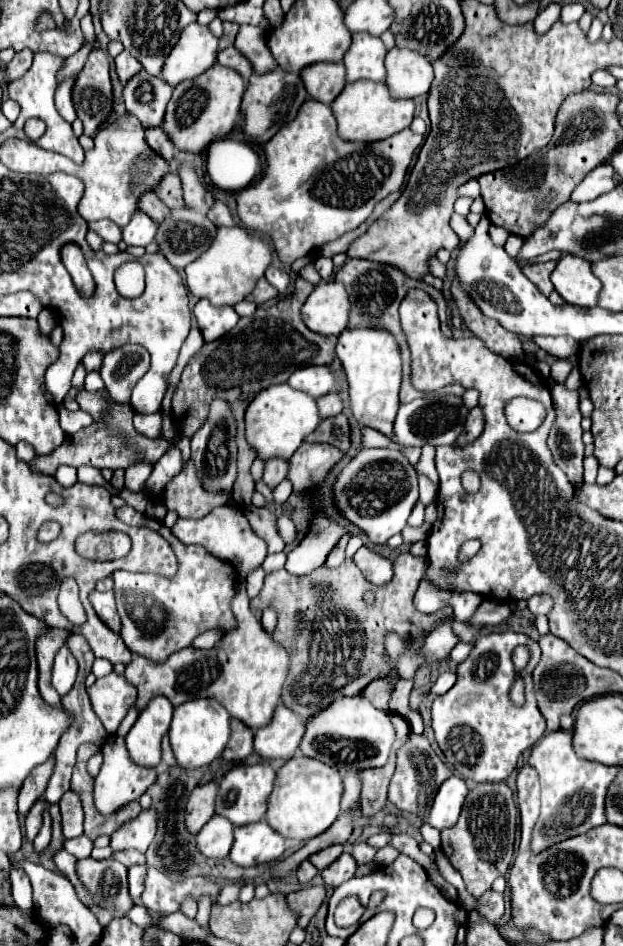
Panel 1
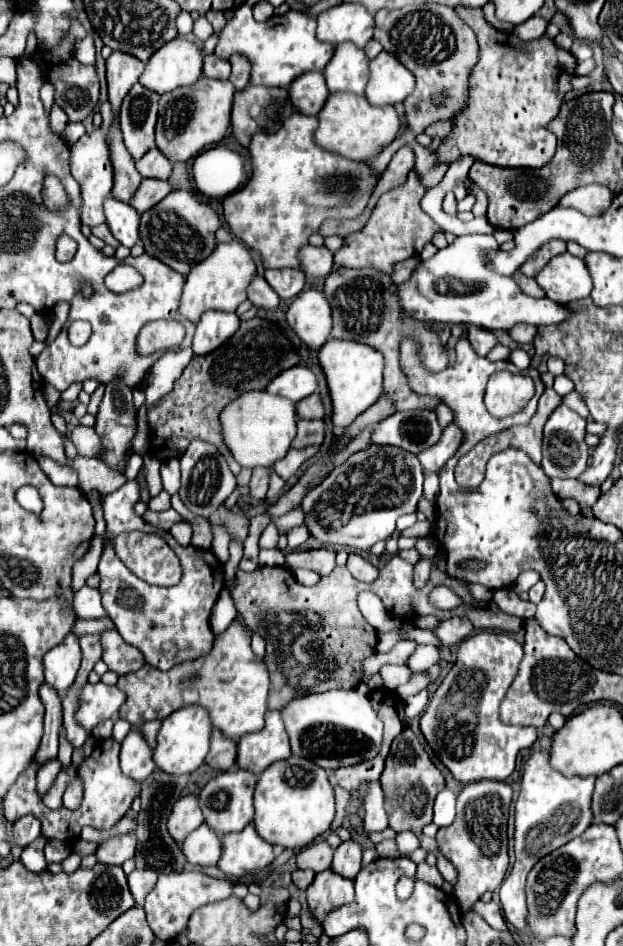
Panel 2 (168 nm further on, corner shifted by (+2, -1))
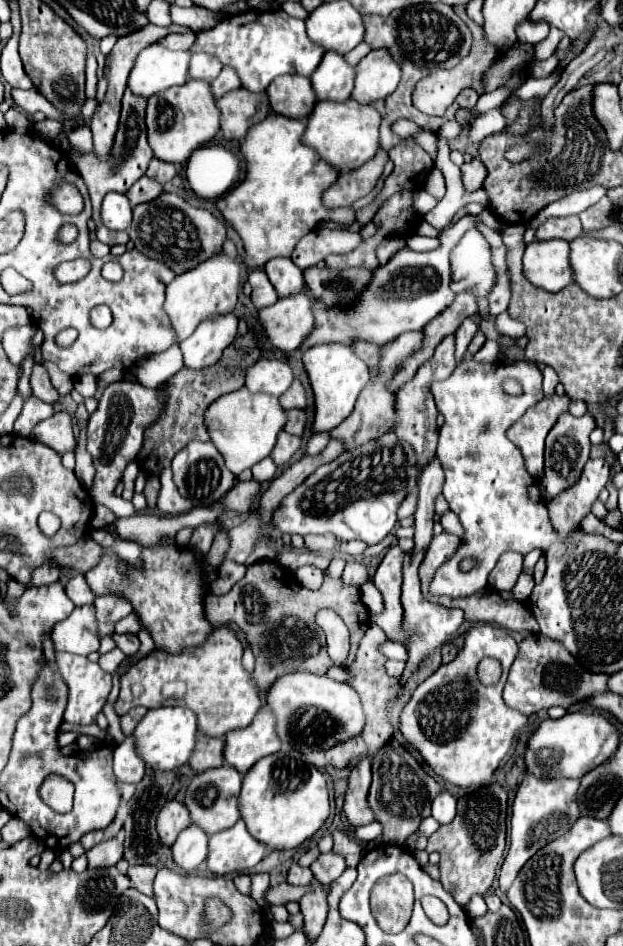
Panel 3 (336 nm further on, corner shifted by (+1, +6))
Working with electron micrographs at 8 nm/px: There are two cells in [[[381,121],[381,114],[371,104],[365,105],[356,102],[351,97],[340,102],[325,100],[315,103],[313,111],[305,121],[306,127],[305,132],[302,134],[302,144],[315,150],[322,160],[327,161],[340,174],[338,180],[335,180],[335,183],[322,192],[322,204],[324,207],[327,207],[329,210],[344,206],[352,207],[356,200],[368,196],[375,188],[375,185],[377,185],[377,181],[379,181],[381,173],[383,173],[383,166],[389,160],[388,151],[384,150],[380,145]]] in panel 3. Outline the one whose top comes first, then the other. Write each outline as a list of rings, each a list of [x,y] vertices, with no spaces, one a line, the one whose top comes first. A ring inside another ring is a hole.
[[[351,97],[340,102],[317,101],[306,118],[302,144],[315,150],[339,174],[351,172],[366,164],[378,152],[381,121],[381,114],[371,104],[356,102]]]
[[[381,145],[378,152],[363,166],[340,174],[338,180],[322,192],[322,204],[329,210],[340,207],[352,207],[356,200],[368,196],[373,191],[386,165],[388,151]]]

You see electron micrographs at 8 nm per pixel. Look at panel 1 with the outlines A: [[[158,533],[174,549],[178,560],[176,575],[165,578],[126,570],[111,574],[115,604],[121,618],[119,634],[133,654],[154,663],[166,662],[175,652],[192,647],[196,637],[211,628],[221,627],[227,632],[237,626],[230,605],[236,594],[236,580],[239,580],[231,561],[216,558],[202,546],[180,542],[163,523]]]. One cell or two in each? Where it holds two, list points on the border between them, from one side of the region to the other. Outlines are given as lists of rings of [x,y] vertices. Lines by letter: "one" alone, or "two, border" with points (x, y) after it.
A: one

